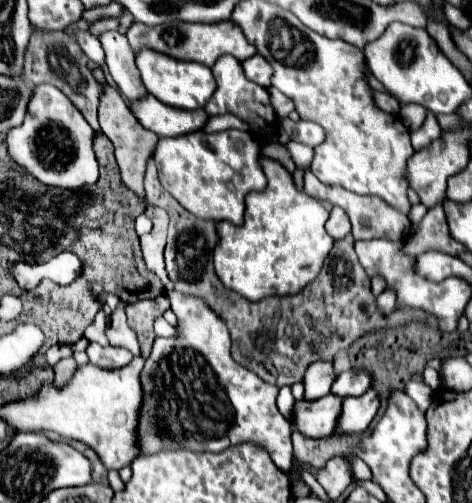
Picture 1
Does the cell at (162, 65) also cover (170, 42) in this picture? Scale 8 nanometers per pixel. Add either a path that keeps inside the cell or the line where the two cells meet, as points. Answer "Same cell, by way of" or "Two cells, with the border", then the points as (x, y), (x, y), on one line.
Two cells, with the border (136, 55), (143, 48), (150, 48), (155, 52), (166, 54), (180, 61), (200, 62), (205, 64), (205, 66), (212, 67)

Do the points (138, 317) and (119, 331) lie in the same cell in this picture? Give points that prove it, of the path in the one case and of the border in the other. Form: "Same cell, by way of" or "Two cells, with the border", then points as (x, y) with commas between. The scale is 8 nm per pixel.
Two cells, with the border (128, 305), (126, 309), (128, 325), (130, 325), (130, 327), (135, 331), (135, 334), (137, 335), (137, 340), (140, 346), (140, 355)

